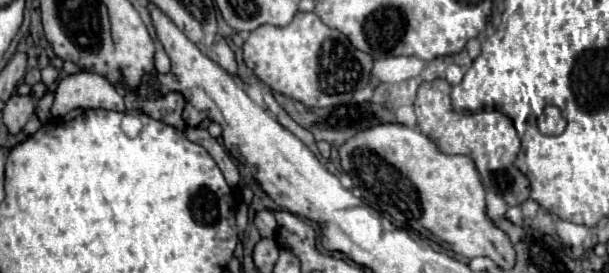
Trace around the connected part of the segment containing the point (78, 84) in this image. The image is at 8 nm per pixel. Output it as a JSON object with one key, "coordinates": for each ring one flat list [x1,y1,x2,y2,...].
{"coordinates":[[98,73,68,75,58,83,50,113,54,117,64,117,70,109,76,109,76,107,126,111,124,99,106,81,106,77]]}

